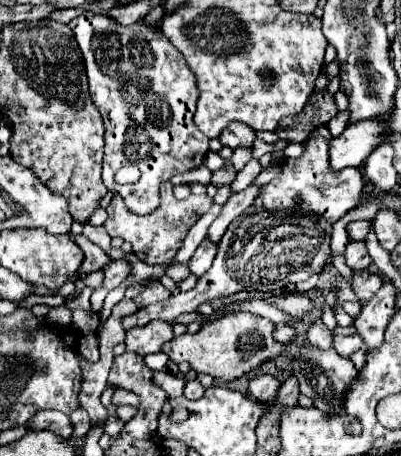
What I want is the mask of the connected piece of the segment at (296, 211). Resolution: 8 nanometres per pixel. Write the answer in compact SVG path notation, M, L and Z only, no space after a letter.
M317 127L309 135L309 139L305 143L305 151L299 157L285 157L281 161L279 177L273 179L271 185L263 185L259 195L255 197L253 205L243 215L239 215L237 219L231 221L223 239L219 241L211 271L207 271L207 275L203 275L203 279L199 279L191 291L171 295L167 301L153 303L153 305L139 309L137 313L123 319L123 327L125 329L143 327L155 319L173 321L181 313L197 311L199 303L203 303L207 299L233 295L237 291L263 291L263 293L277 295L277 293L283 293L289 283L297 285L301 281L307 281L311 275L321 273L323 267L327 265L329 255L331 255L333 223L337 223L347 211L351 211L359 205L359 197L361 197L361 191L365 187L365 175L359 167L349 167L349 169L341 169L341 171L331 169L331 165L329 165L329 141L331 139L333 137L331 137L327 127Z

